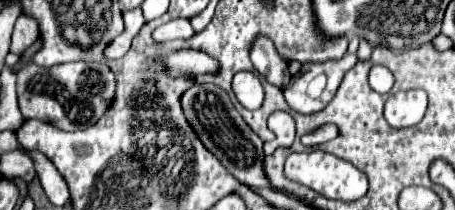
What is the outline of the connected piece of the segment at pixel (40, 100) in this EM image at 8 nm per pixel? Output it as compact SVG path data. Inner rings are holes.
M64 63L56 67L30 67L18 73L18 105L24 119L40 119L62 131L78 131L94 125L114 97L114 73L102 63Z

